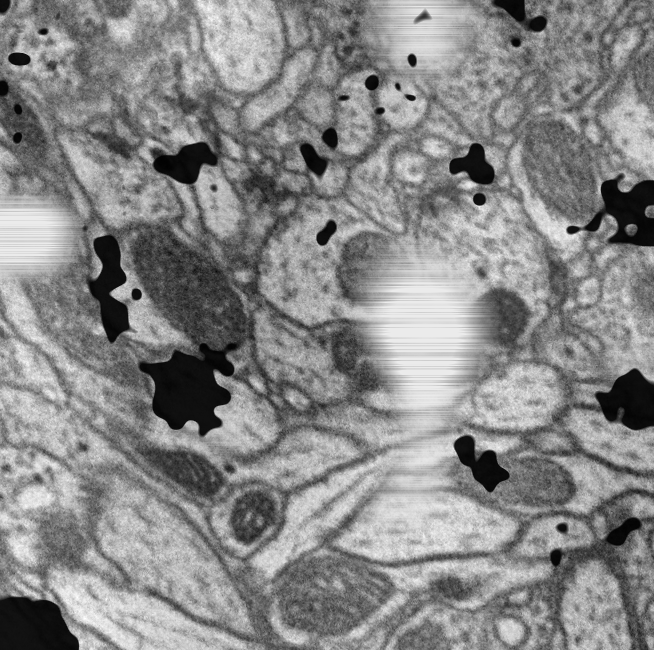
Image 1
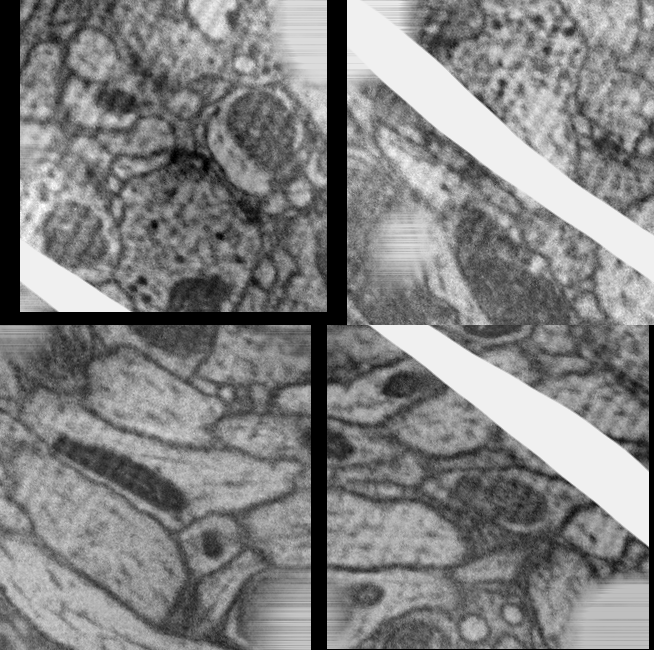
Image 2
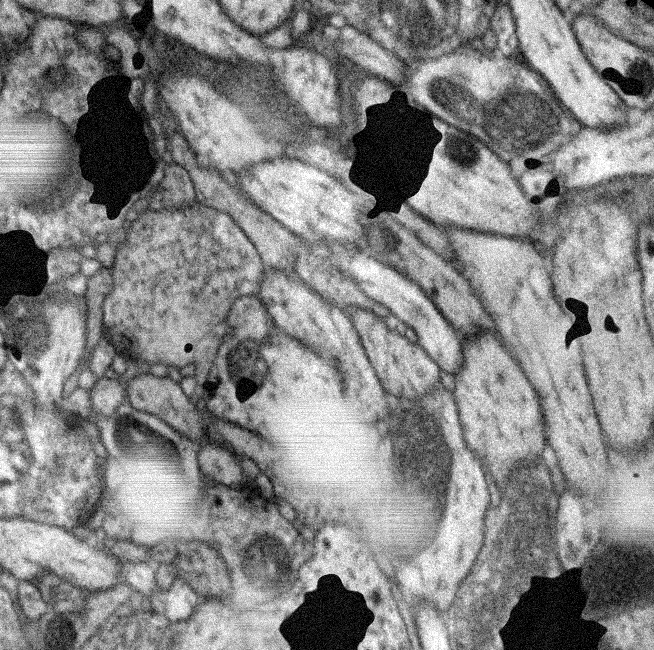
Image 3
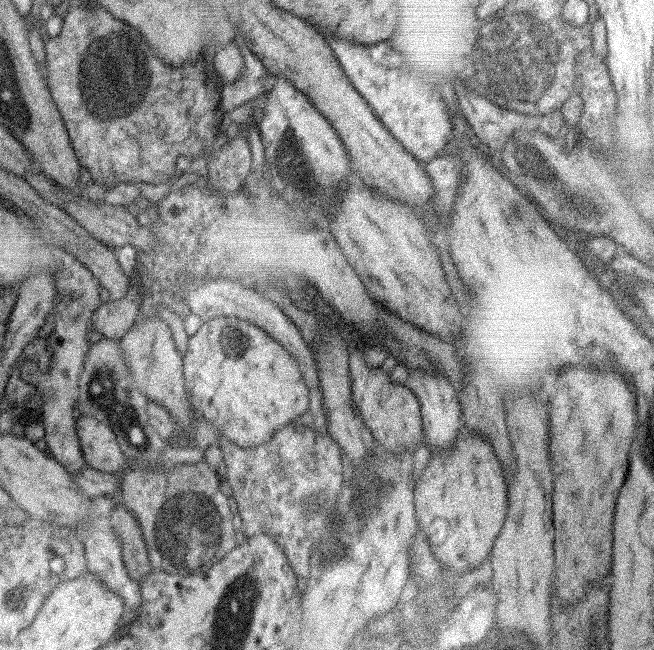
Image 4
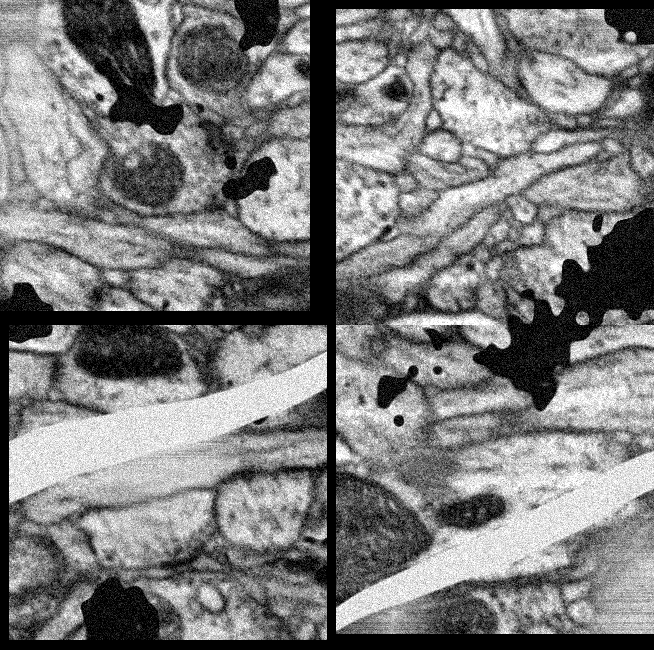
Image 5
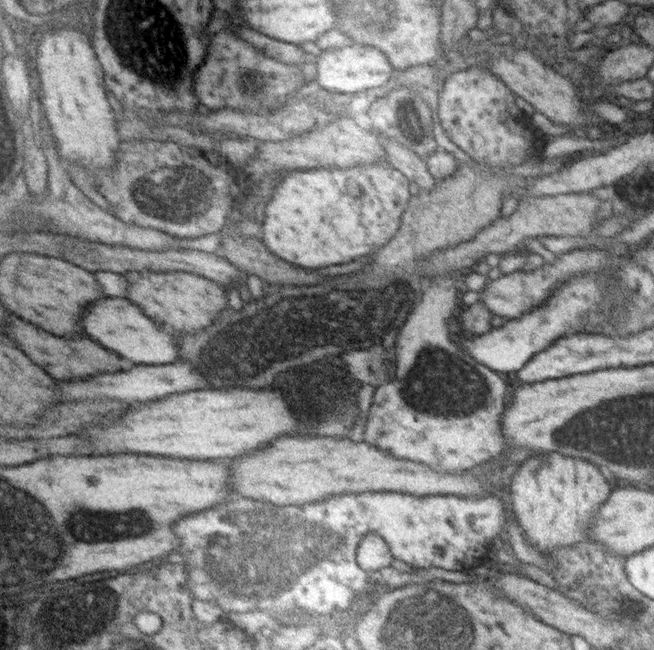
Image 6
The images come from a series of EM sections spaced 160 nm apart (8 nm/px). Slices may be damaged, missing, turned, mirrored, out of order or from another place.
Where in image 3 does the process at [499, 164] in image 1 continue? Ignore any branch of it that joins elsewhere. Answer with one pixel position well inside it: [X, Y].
[162, 396]

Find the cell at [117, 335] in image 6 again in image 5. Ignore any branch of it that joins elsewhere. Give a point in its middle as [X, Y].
[498, 329]

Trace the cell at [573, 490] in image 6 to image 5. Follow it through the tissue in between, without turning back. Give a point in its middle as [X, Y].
[265, 512]

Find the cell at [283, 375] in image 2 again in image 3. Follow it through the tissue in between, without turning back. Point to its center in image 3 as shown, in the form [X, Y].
[403, 367]

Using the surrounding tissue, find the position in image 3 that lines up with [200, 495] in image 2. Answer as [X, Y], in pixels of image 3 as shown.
[497, 257]

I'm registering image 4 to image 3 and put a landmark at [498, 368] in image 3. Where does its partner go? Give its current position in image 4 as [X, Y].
[473, 424]

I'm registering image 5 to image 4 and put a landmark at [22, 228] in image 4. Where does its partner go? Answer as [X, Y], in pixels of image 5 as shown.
[582, 121]

